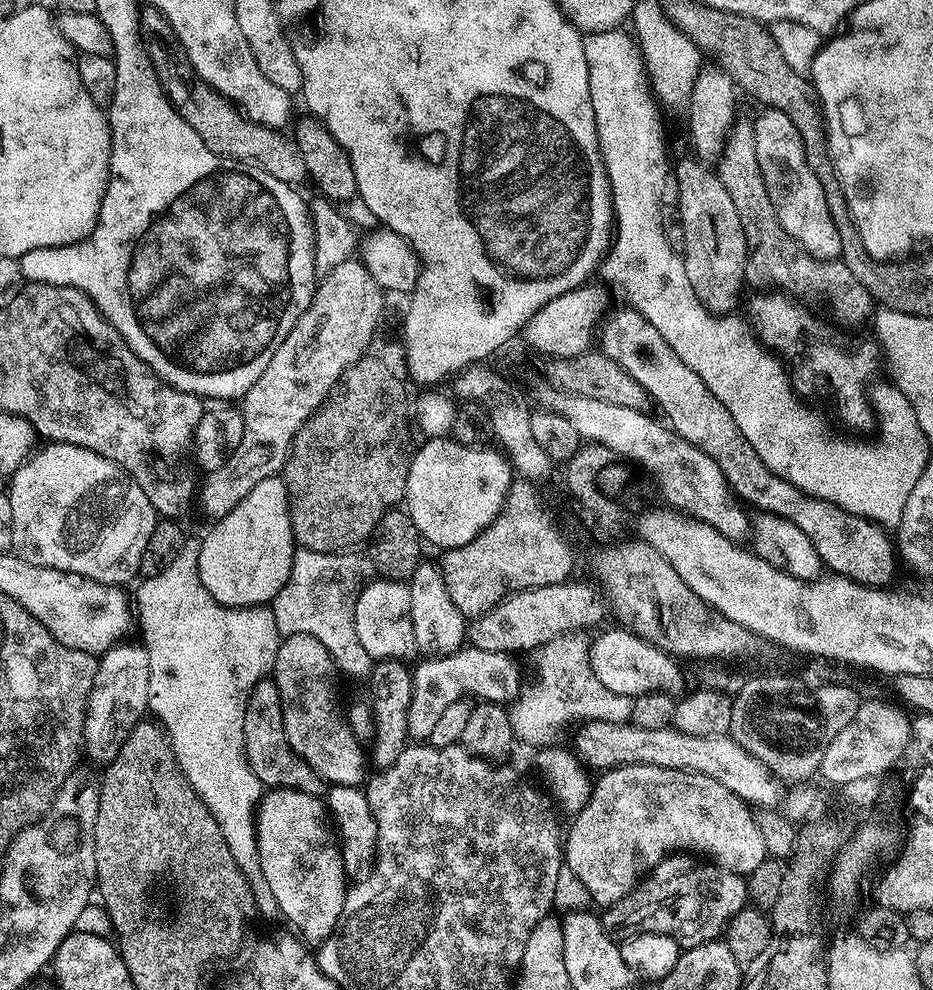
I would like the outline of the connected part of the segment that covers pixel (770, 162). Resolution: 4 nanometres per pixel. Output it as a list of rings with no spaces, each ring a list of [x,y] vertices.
[[[764,108],[760,117],[752,120],[754,126],[754,154],[758,154],[758,166],[762,170],[762,178],[766,182],[766,190],[770,193],[770,202],[774,202],[774,210],[778,222],[782,222],[782,230],[790,234],[805,250],[818,260],[834,260],[840,255],[838,230],[831,220],[827,209],[827,193],[818,182],[818,174],[810,170],[810,162],[806,162],[806,150],[802,146],[802,134],[798,134],[794,122],[782,110]]]

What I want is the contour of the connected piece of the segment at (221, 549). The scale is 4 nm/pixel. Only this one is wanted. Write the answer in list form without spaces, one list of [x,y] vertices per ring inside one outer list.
[[[279,475],[266,478],[238,502],[224,516],[215,521],[216,525],[199,541],[198,574],[203,586],[218,603],[228,608],[254,608],[271,605],[272,599],[286,586],[290,578],[292,563],[298,547],[296,535],[292,532],[292,518],[288,509],[288,491]]]

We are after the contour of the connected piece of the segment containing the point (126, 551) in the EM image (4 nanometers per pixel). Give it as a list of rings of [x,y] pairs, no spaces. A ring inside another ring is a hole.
[[[48,442],[43,446],[45,448],[40,453],[37,451],[31,458],[25,460],[17,472],[11,473],[10,480],[12,480],[12,485],[6,488],[6,495],[10,498],[10,510],[14,514],[14,526],[12,527],[14,530],[14,542],[12,543],[12,548],[15,555],[22,557],[26,562],[38,565],[40,568],[53,568],[63,572],[82,574],[85,580],[97,580],[103,584],[124,586],[127,585],[127,580],[134,579],[133,581],[135,581],[140,571],[142,550],[146,550],[146,542],[150,539],[150,534],[154,534],[154,526],[158,522],[158,514],[154,510],[154,506],[150,502],[144,487],[137,480],[133,480],[129,472],[125,472],[114,462],[110,462],[82,446],[57,444],[55,442]]]

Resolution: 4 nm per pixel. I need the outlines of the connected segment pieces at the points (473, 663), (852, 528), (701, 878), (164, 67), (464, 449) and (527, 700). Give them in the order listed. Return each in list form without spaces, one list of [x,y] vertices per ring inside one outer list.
[[[465,646],[460,648],[454,654],[450,654],[449,656],[430,656],[419,661],[420,665],[415,665],[414,673],[412,677],[412,681],[414,682],[415,690],[414,690],[414,698],[411,699],[410,702],[410,714],[408,715],[408,735],[411,737],[413,741],[416,742],[424,742],[427,741],[428,735],[430,734],[430,730],[434,730],[435,724],[438,723],[438,718],[442,717],[442,714],[445,713],[447,709],[459,700],[463,700],[465,698],[471,698],[470,696],[476,695],[480,697],[481,701],[491,702],[494,704],[504,704],[500,698],[500,652],[487,652],[486,650],[478,650],[477,648],[471,646]]]
[[[644,380],[644,390],[651,399],[652,396],[656,399],[657,406],[664,411],[663,419],[672,431],[718,462],[718,470],[722,470],[726,482],[745,505],[753,504],[757,513],[777,516],[798,526],[798,530],[814,542],[820,563],[829,573],[874,589],[883,589],[895,578],[898,548],[893,537],[873,520],[850,514],[822,498],[814,498],[786,482],[786,478],[774,474],[770,466],[758,458],[758,450],[746,442],[746,434],[738,430],[738,422],[730,418],[726,406],[688,402],[688,398],[682,398],[680,386],[658,386],[658,382]]]
[[[673,854],[653,868],[626,898],[605,907],[602,923],[606,934],[617,942],[638,934],[666,934],[674,937],[681,949],[693,948],[721,939],[728,924],[748,903],[745,877],[688,854]]]
[[[145,3],[140,9],[140,38],[150,43],[147,45],[148,58],[152,70],[158,74],[162,90],[166,98],[176,108],[176,113],[214,150],[221,160],[236,160],[239,164],[249,164],[258,170],[266,170],[266,174],[274,174],[282,182],[296,186],[299,180],[307,177],[306,162],[302,162],[302,154],[295,143],[290,143],[283,137],[281,131],[267,128],[264,124],[255,124],[245,118],[244,114],[232,101],[220,96],[199,76],[195,75],[171,28],[159,26],[152,32],[152,20],[161,19],[160,11]]]
[[[451,438],[425,439],[425,444],[415,449],[406,493],[406,511],[425,541],[439,550],[461,548],[478,538],[505,511],[508,491],[512,488],[514,468],[503,451],[460,444]]]
[[[570,658],[564,662],[552,662],[546,665],[544,670],[549,674],[546,678],[546,688],[542,684],[536,685],[532,694],[524,695],[509,711],[512,734],[519,743],[521,741],[528,746],[545,748],[553,745],[557,741],[555,738],[560,729],[574,721],[574,723],[577,723],[592,720],[624,724],[631,719],[633,697],[618,694],[617,692],[607,689],[602,682],[598,682],[597,676],[593,674],[592,667],[589,666],[589,662],[586,658]]]

